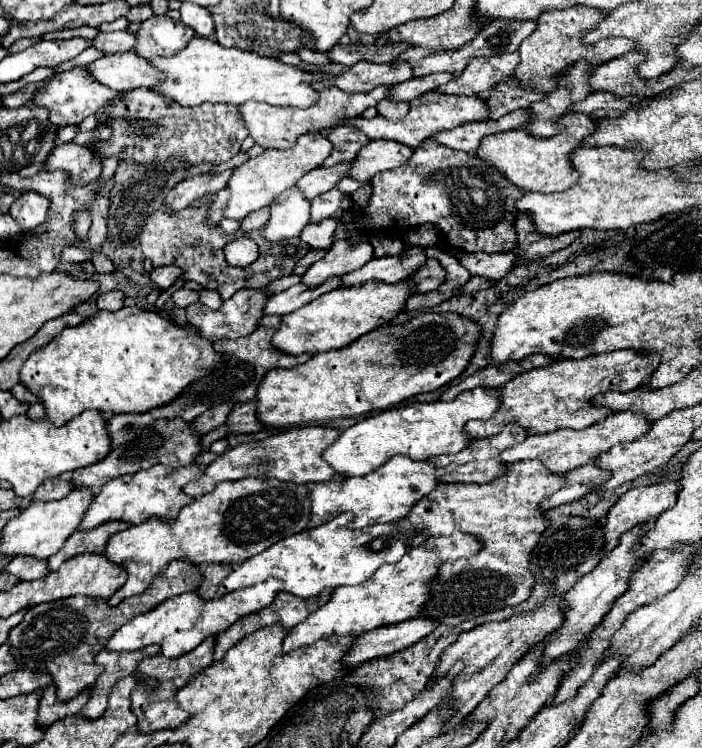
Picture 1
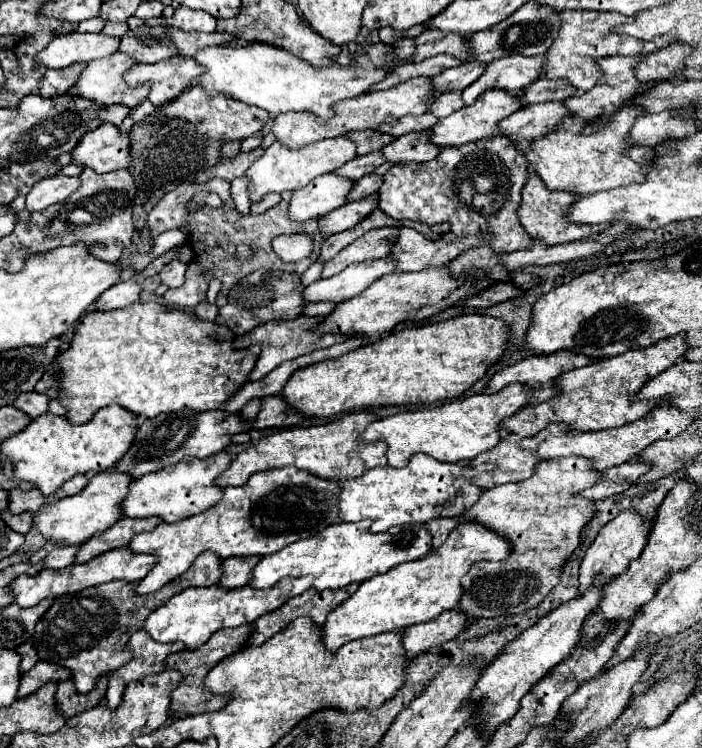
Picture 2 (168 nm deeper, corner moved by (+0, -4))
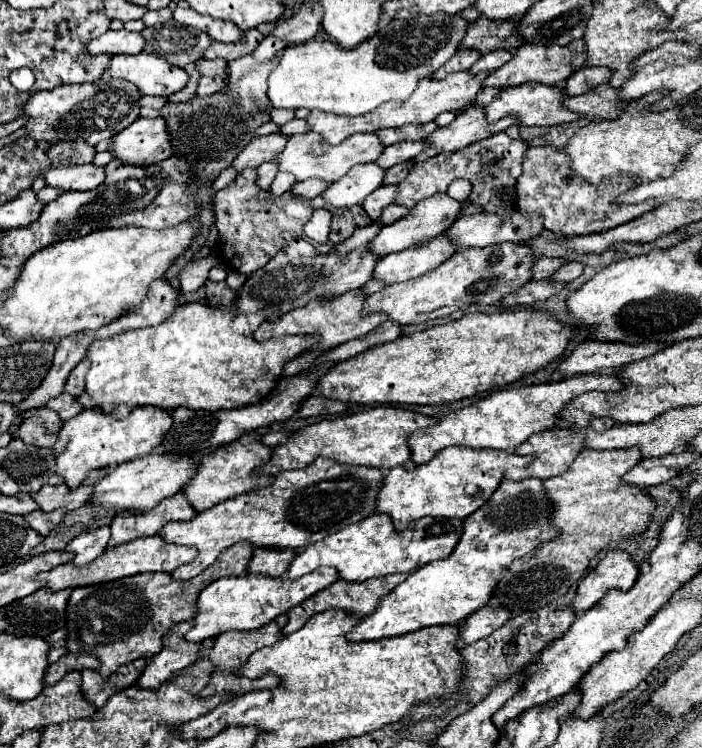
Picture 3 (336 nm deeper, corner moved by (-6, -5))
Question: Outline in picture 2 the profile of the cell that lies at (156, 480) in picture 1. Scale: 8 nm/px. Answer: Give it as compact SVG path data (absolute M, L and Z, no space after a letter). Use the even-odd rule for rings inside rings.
M221 451L215 457L181 461L179 465L171 465L159 473L147 473L135 481L131 481L125 499L121 501L123 517L159 517L165 523L179 523L191 515L199 515L213 507L221 497L221 487L215 485L215 479L227 469L231 463L231 455Z

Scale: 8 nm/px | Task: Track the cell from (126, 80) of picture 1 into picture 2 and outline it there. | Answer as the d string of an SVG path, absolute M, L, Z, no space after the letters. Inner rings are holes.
M171 57L153 65L137 63L127 69L127 73L123 73L123 79L127 87L149 85L147 99L159 109L183 93L185 87L201 73L203 67L191 61L191 57Z

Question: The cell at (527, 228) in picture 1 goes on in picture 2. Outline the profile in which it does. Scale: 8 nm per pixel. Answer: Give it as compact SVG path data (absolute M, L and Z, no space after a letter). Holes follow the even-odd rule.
M529 177L527 185L523 187L523 201L519 207L519 221L523 225L523 229L529 233L531 239L537 239L549 247L559 245L559 243L569 243L569 241L579 241L579 239L587 239L593 237L601 231L605 231L609 225L575 225L575 223L567 223L565 221L565 213L567 207L575 201L575 193L557 193L557 191L549 191L543 181L539 177Z

